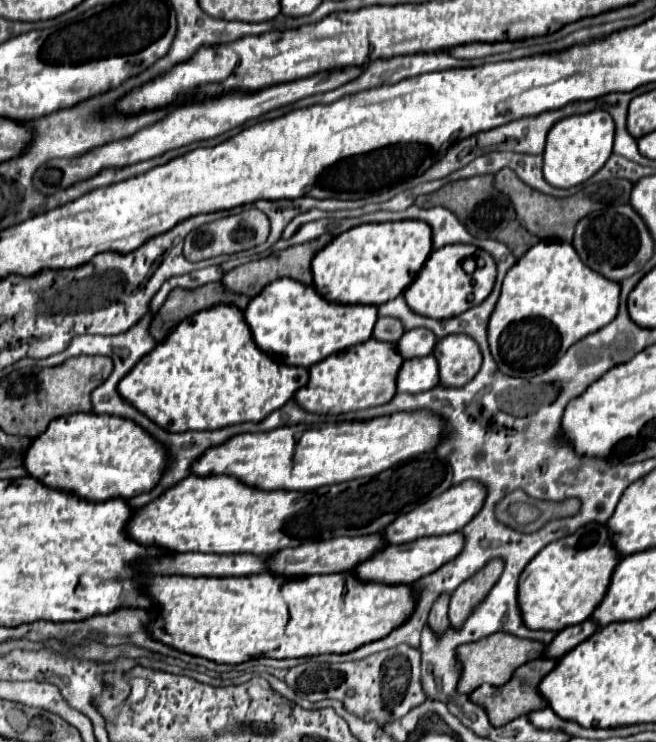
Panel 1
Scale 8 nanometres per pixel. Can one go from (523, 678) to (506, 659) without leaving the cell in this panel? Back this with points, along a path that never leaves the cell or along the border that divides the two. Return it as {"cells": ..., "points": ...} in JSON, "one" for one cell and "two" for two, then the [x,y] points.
{"cells":"two","points":[[470,694],[485,684],[490,684],[494,687],[506,685],[509,678],[513,677],[516,669],[525,665],[525,662],[541,659],[545,656]]}

